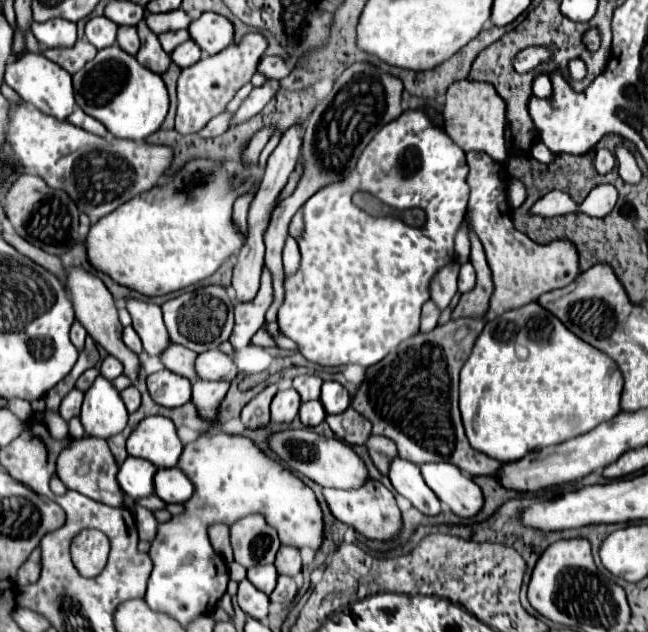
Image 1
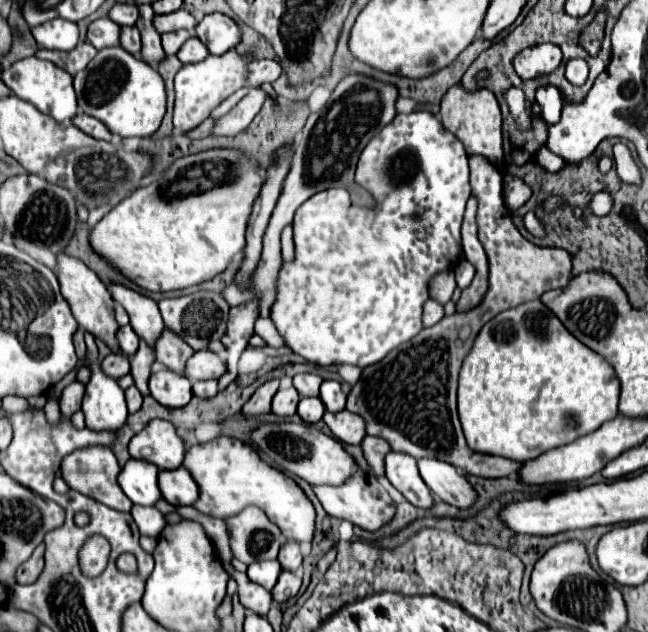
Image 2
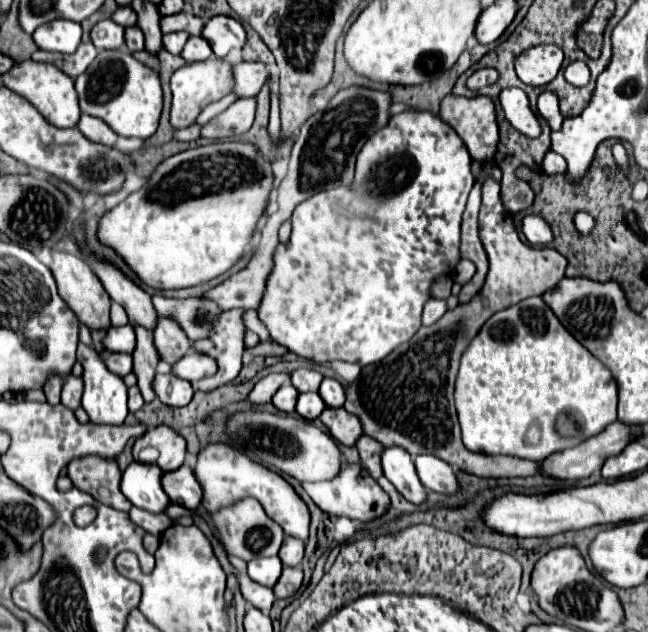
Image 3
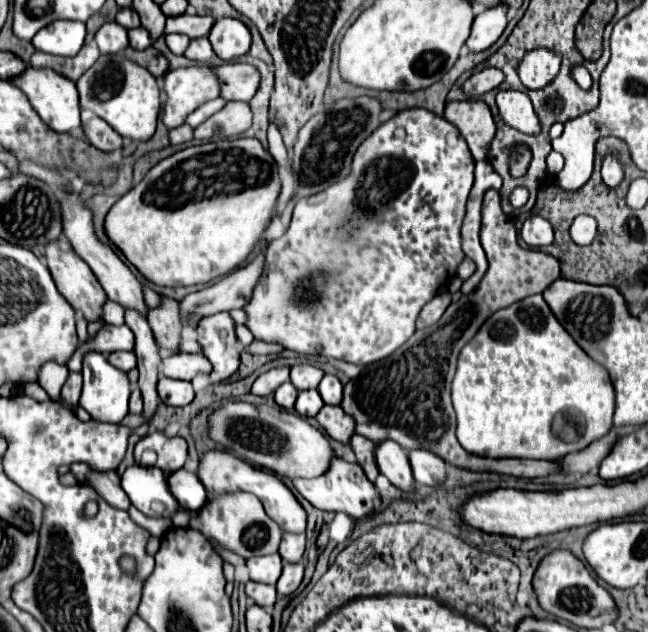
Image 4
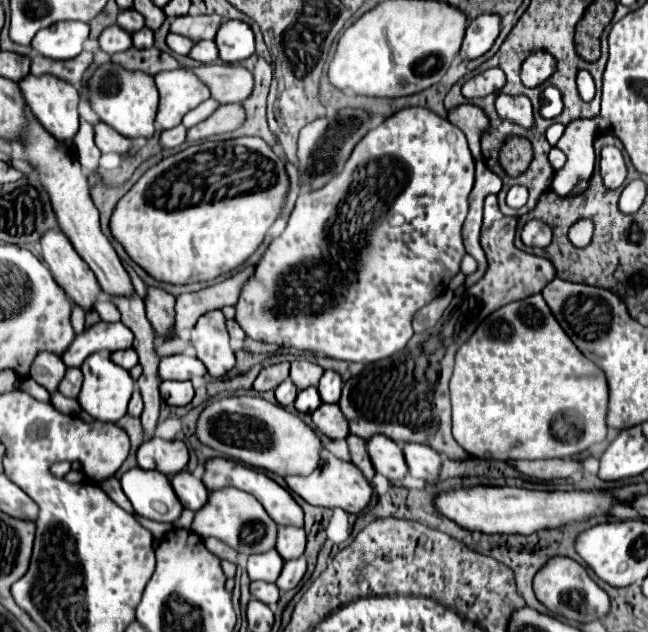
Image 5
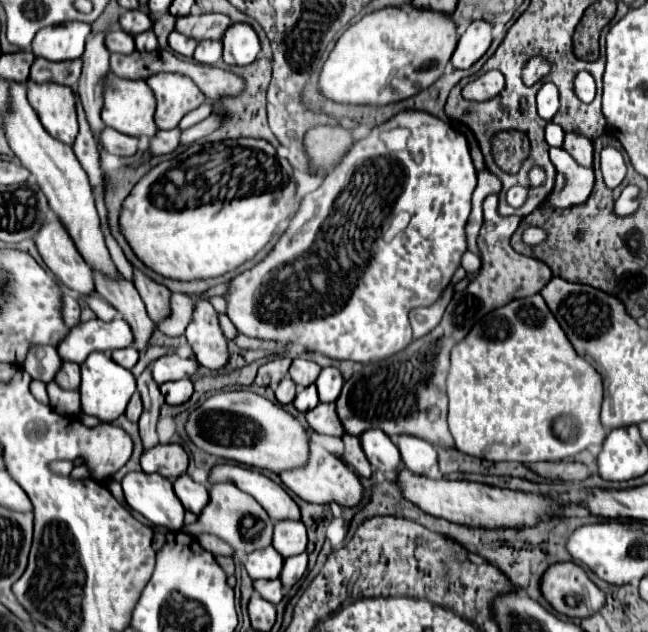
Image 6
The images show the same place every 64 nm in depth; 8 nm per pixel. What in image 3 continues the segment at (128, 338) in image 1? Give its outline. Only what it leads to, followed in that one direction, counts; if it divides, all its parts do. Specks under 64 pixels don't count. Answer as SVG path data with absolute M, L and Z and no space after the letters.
M130 324L122 326L122 328L108 328L106 336L102 338L104 350L108 352L132 352L136 346L136 338L134 338L134 328Z

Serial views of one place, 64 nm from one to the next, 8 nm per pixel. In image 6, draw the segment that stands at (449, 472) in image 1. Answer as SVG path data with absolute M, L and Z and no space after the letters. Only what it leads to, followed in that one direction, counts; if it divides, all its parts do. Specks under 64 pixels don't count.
M400 434L394 438L394 442L400 450L402 464L406 464L406 468L412 472L428 474L428 470L436 464L436 450L430 442L412 434Z

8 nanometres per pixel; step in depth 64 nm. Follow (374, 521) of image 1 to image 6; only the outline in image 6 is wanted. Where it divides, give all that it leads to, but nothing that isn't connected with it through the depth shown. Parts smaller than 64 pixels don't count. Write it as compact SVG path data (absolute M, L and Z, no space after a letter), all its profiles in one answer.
M310 440L310 444L308 444L308 462L300 468L292 468L292 470L282 472L280 480L288 490L298 494L302 500L316 502L316 504L336 502L342 506L356 506L362 498L362 484L360 484L358 476L342 460L338 460L334 454L324 450L314 440Z

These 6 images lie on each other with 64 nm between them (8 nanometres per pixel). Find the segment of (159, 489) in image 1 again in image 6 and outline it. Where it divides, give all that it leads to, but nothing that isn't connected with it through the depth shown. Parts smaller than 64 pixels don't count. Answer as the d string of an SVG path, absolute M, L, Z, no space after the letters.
M180 476L174 482L174 492L182 500L184 508L198 514L208 504L208 490L202 484L196 484L190 476Z

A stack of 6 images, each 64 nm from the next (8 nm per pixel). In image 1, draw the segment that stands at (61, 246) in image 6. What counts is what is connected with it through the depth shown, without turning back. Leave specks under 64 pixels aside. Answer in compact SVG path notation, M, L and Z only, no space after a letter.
M66 266L66 278L64 278L64 286L70 294L72 306L74 306L74 314L76 320L86 328L86 332L114 358L118 358L124 364L124 374L132 380L132 384L136 384L138 380L134 380L134 376L138 374L138 364L140 358L130 352L124 344L122 344L122 324L118 322L118 312L116 312L116 304L112 300L112 294L108 292L108 288L102 284L102 280L90 272L86 272L82 266Z

